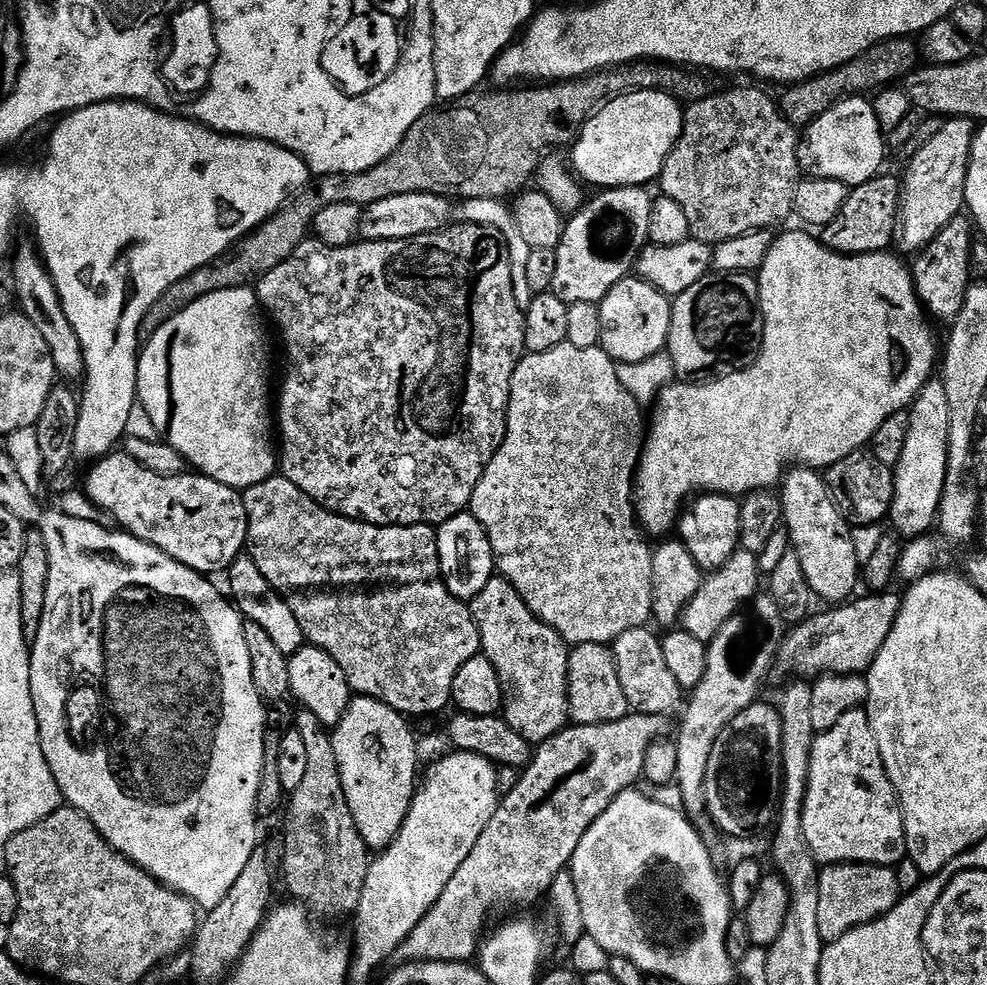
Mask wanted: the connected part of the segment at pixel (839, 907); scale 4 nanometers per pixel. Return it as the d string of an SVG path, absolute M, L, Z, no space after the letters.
M829 864L821 867L818 882L818 934L822 934L826 942L842 938L842 934L866 922L874 922L894 910L901 895L895 867L887 868L881 864Z

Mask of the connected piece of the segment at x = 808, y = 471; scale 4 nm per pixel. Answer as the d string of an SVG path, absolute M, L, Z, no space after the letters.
M796 466L783 477L782 489L779 493L780 500L784 504L783 527L790 530L793 549L802 562L802 570L806 573L806 582L810 582L810 590L817 601L829 600L832 606L839 606L851 599L857 591L862 580L862 566L858 562L858 554L854 552L854 538L852 528L828 489L828 481L815 468Z

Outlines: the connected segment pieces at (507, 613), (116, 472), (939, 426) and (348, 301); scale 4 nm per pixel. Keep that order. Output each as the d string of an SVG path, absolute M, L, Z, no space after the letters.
M493 578L490 582L486 582L486 587L482 589L482 594L475 596L471 602L472 617L478 626L478 634L480 635L480 650L485 658L494 666L494 670L498 670L498 682L502 682L502 694L504 695L504 707L502 715L506 723L514 730L518 730L518 734L522 734L522 738L526 738L528 743L533 746L539 746L548 740L554 734L558 734L569 723L568 714L568 654L569 645L564 643L564 639L558 635L546 622L542 622L530 610L530 606L526 606L526 602L522 602L522 598L518 594L518 590L514 590L514 586L506 579Z
M113 450L109 456L103 456L89 468L92 469L88 472L87 499L101 511L108 512L123 531L137 536L142 542L158 546L158 550L170 554L170 558L182 562L186 567L201 574L223 573L245 551L248 543L248 515L244 497L237 489L199 474L154 474L154 470L146 470L146 466L134 462L134 458L127 456L123 450Z
M933 378L922 386L910 405L910 434L906 437L906 447L902 449L902 458L898 458L894 469L890 521L896 535L905 541L929 535L937 523L948 473L949 438L950 401L946 399L943 379Z
M456 222L444 228L440 232L422 234L414 238L402 238L401 240L364 240L355 244L347 244L344 248L331 248L321 240L309 238L282 262L282 266L274 266L270 274L266 274L254 285L256 297L260 299L260 307L274 323L280 327L280 336L284 339L284 352L288 355L288 373L284 376L284 385L278 388L278 468L279 471L298 490L302 490L314 502L318 502L326 510L337 512L351 520L361 520L364 524L430 524L439 526L445 524L450 518L454 518L459 512L465 511L472 503L472 495L490 462L494 458L497 448L502 446L504 435L508 429L508 403L510 402L510 382L514 378L514 370L520 365L520 359L526 354L524 343L526 342L526 330L524 329L525 309L518 306L518 298L514 298L514 278L512 277L512 263L508 253L506 238L490 226L481 224L469 224L467 222Z

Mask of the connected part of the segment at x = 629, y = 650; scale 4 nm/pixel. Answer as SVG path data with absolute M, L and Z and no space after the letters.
M645 626L626 630L626 634L613 640L610 647L612 656L616 659L618 678L622 681L629 709L642 716L662 716L672 714L676 707L681 707L682 690L673 671L666 666L666 657L662 654L660 645L661 637L655 636L650 629L651 627Z

